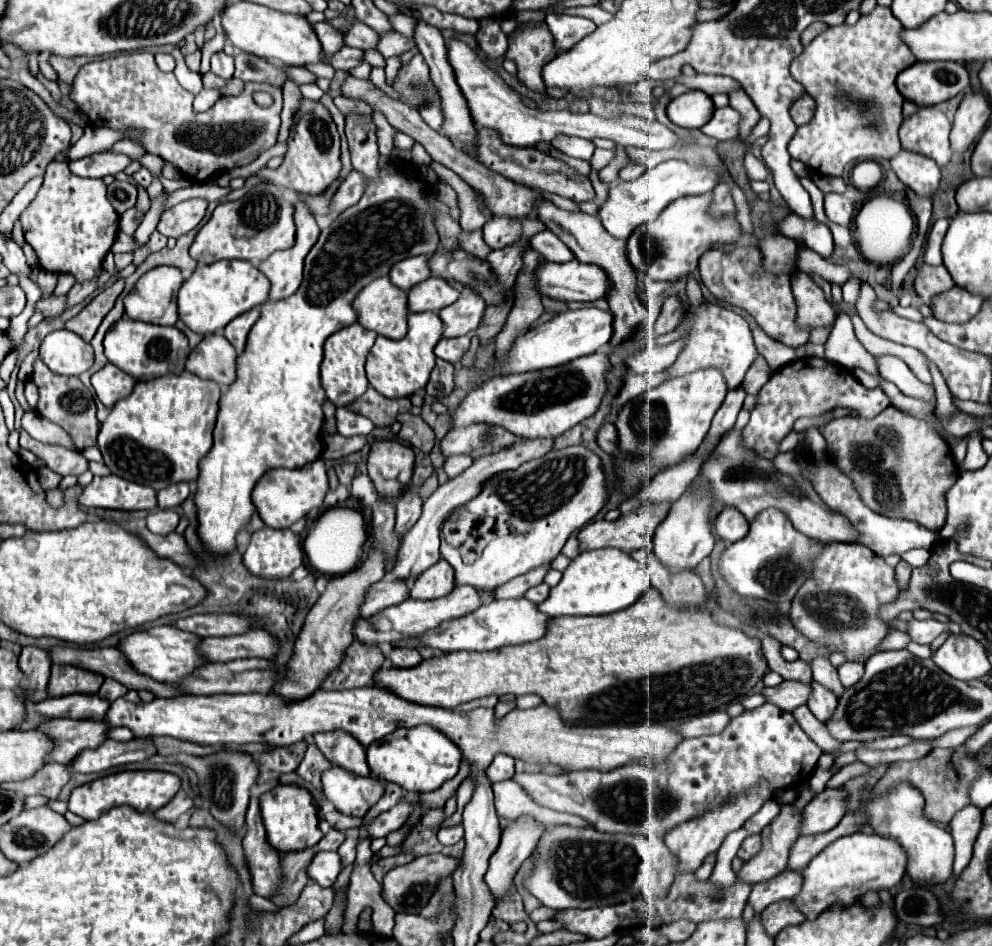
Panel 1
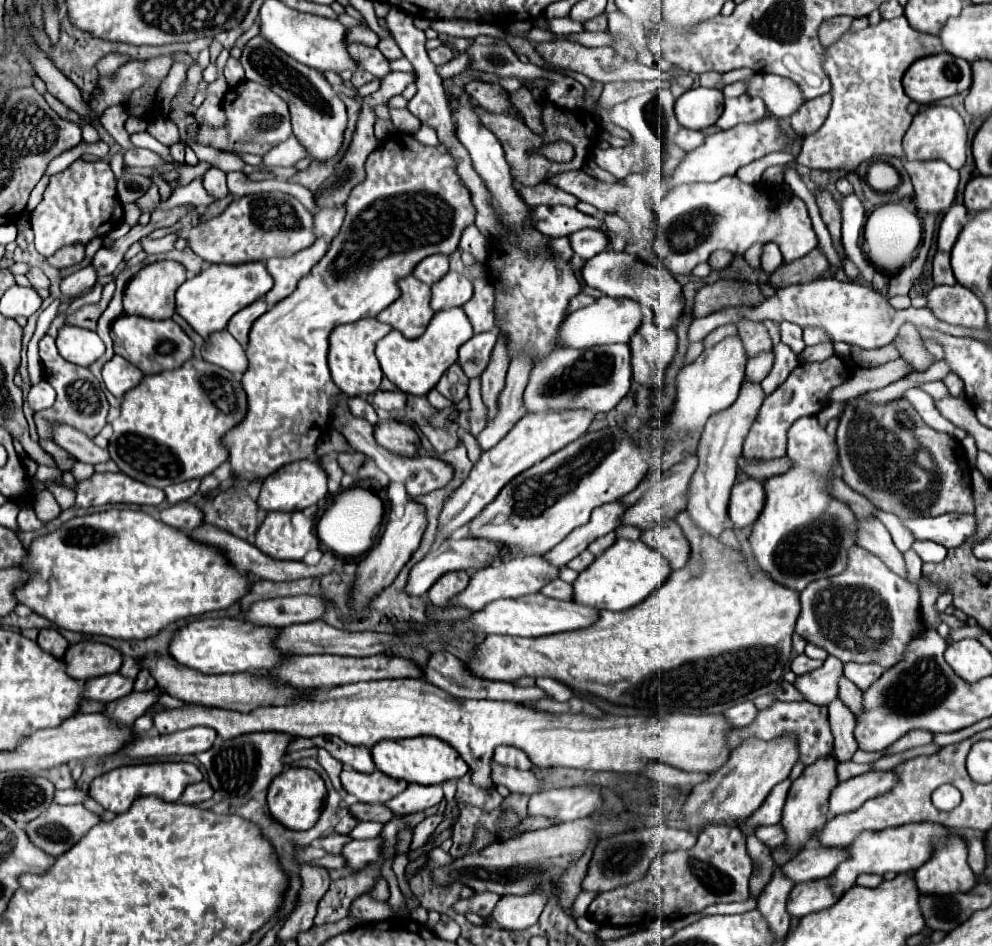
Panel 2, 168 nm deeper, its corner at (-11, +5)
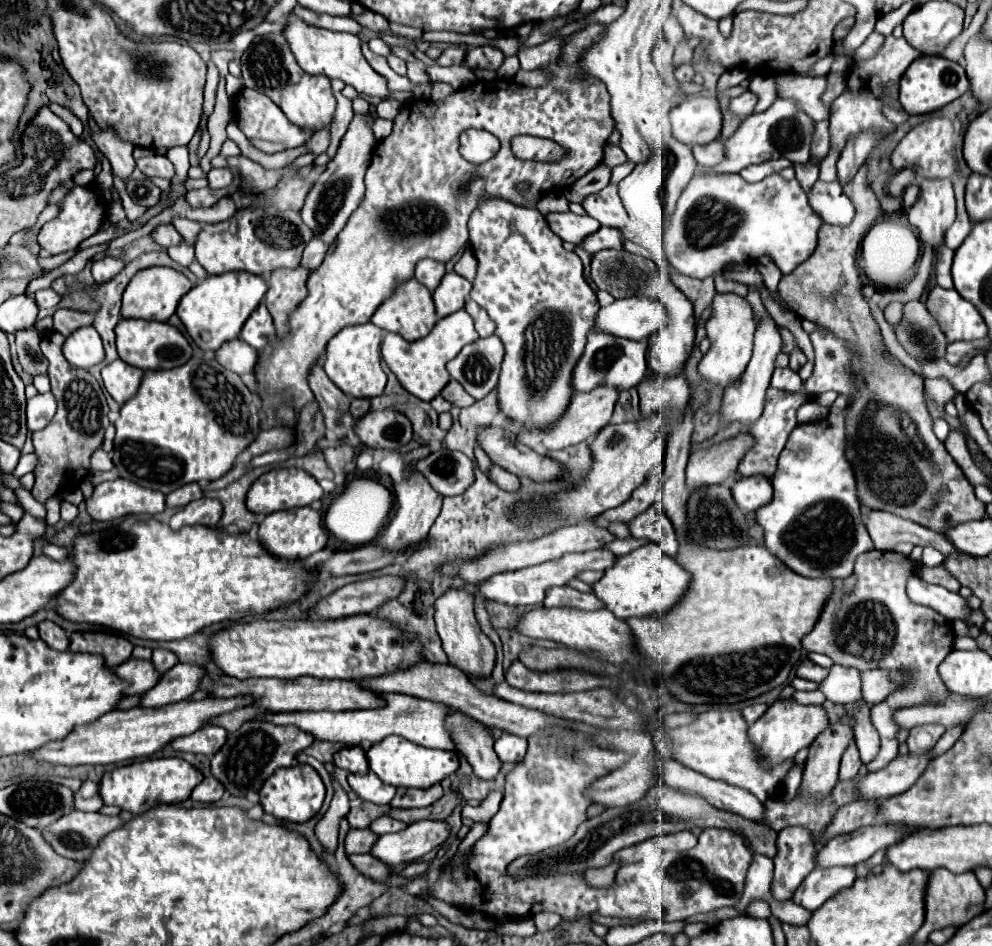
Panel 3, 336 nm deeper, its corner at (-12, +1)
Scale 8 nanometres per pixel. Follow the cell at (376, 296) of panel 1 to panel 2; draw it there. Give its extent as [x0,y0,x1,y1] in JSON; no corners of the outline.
[377,275,433,339]

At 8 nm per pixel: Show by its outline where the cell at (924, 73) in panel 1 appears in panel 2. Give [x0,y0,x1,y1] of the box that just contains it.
[903,53,971,105]

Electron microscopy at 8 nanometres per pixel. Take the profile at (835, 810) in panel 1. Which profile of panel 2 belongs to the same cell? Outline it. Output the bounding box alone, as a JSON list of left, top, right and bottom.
[829,771,899,817]

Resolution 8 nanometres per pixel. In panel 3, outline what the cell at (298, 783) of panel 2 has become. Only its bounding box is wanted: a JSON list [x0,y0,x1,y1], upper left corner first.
[260,765,326,823]

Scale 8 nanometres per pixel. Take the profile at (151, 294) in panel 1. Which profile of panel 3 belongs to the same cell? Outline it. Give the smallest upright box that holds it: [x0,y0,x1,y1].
[122,267,192,321]

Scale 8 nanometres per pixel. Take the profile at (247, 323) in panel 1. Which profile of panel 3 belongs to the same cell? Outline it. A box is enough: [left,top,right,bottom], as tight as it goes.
[240,303,276,351]

